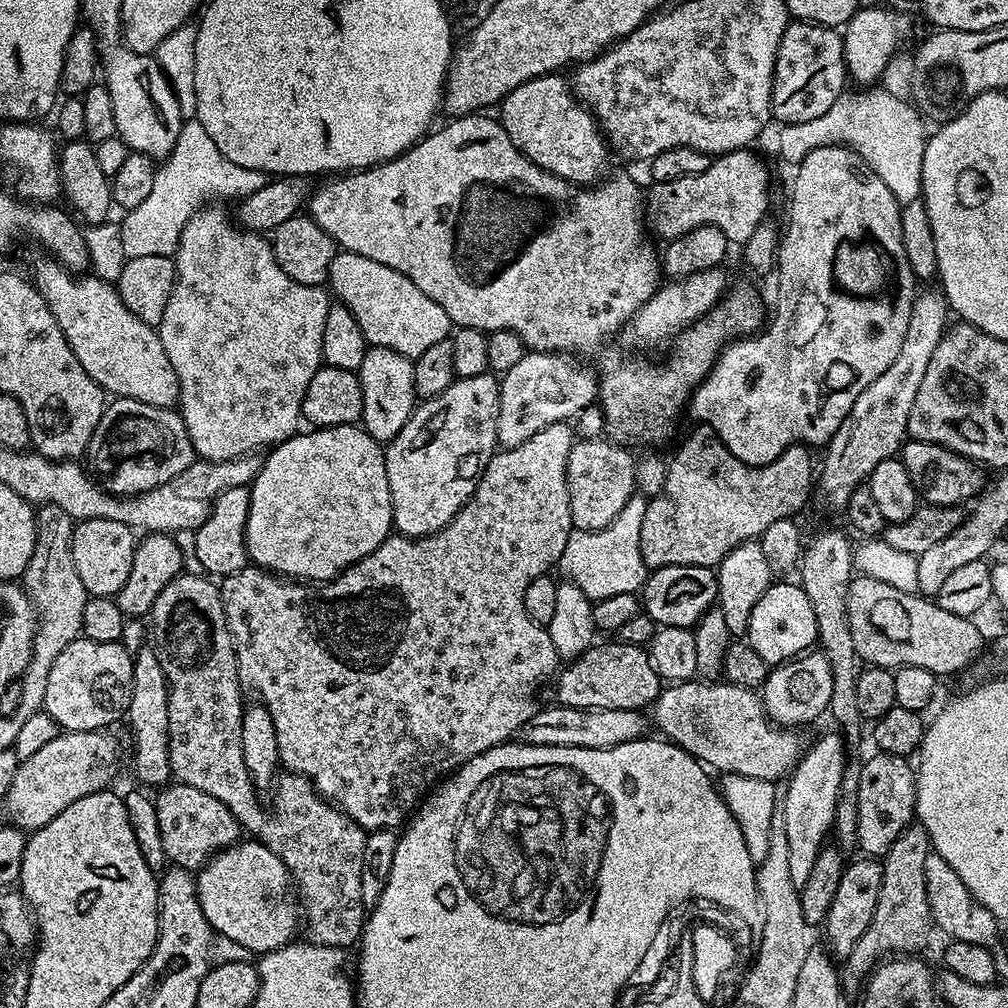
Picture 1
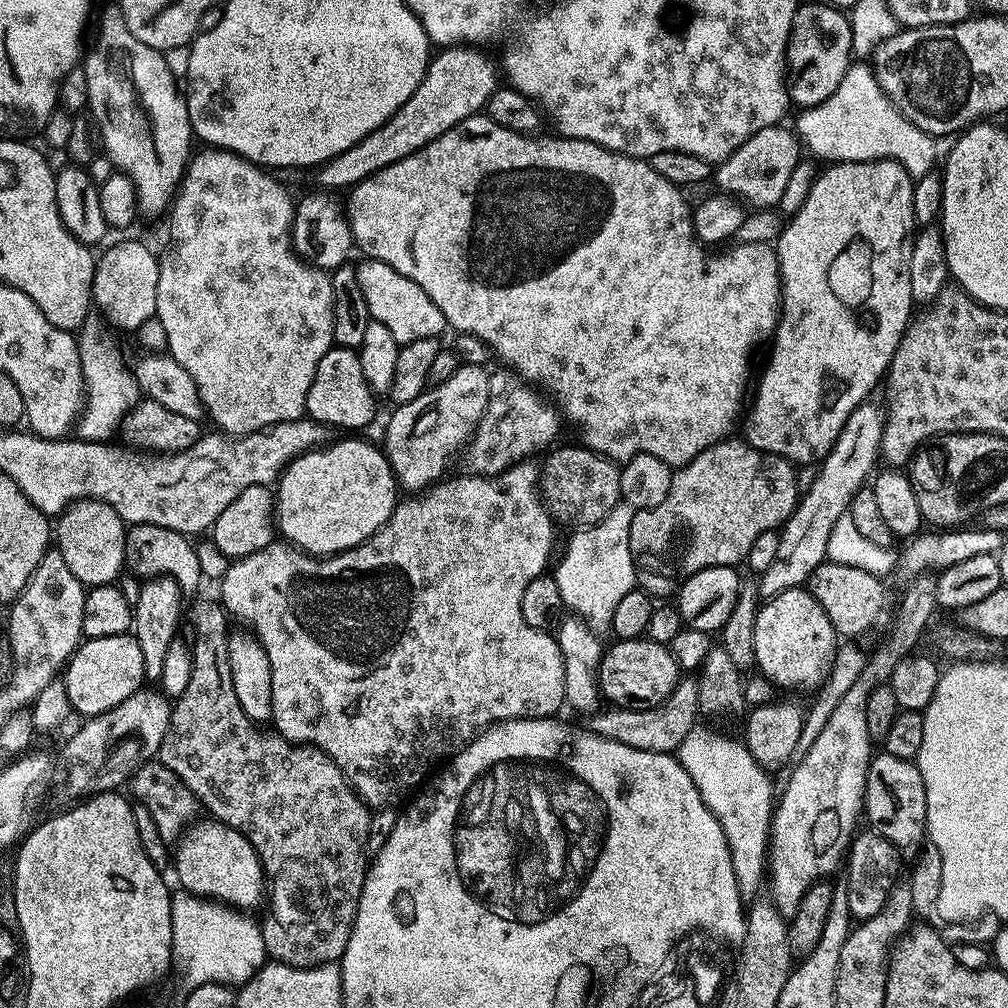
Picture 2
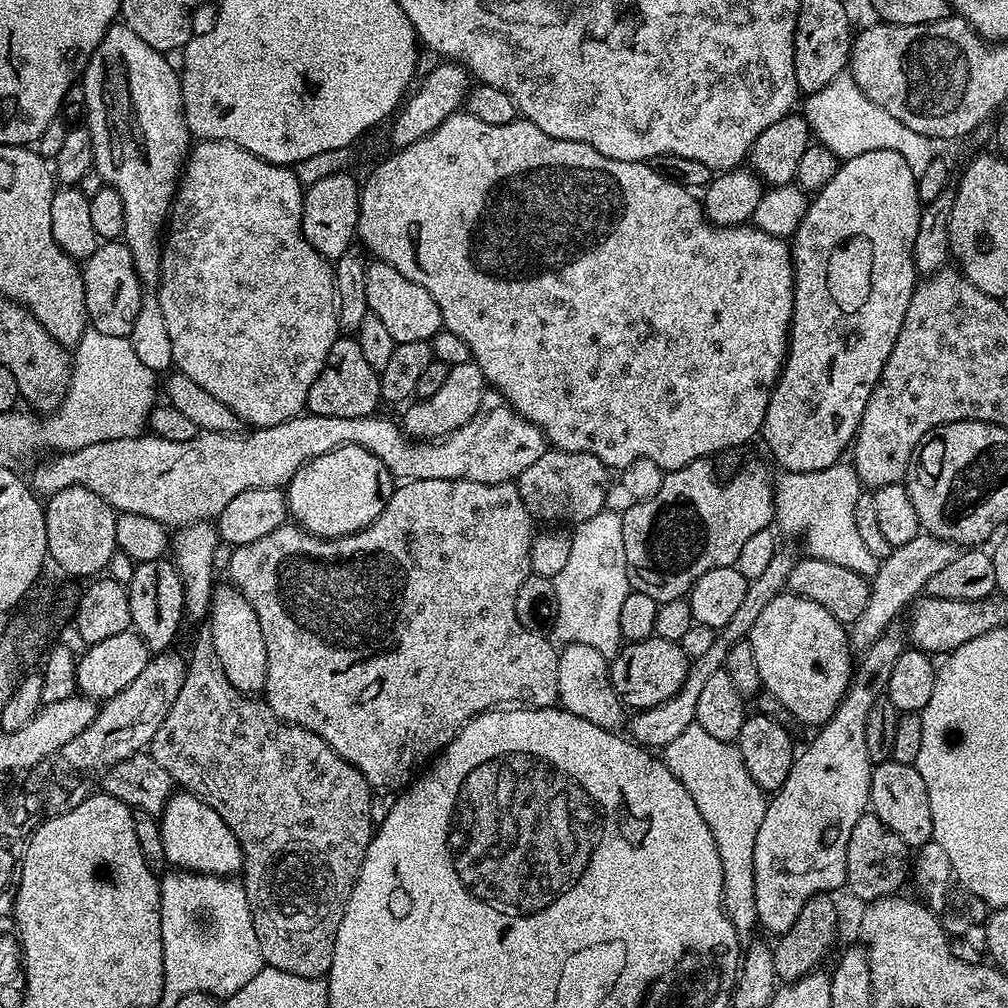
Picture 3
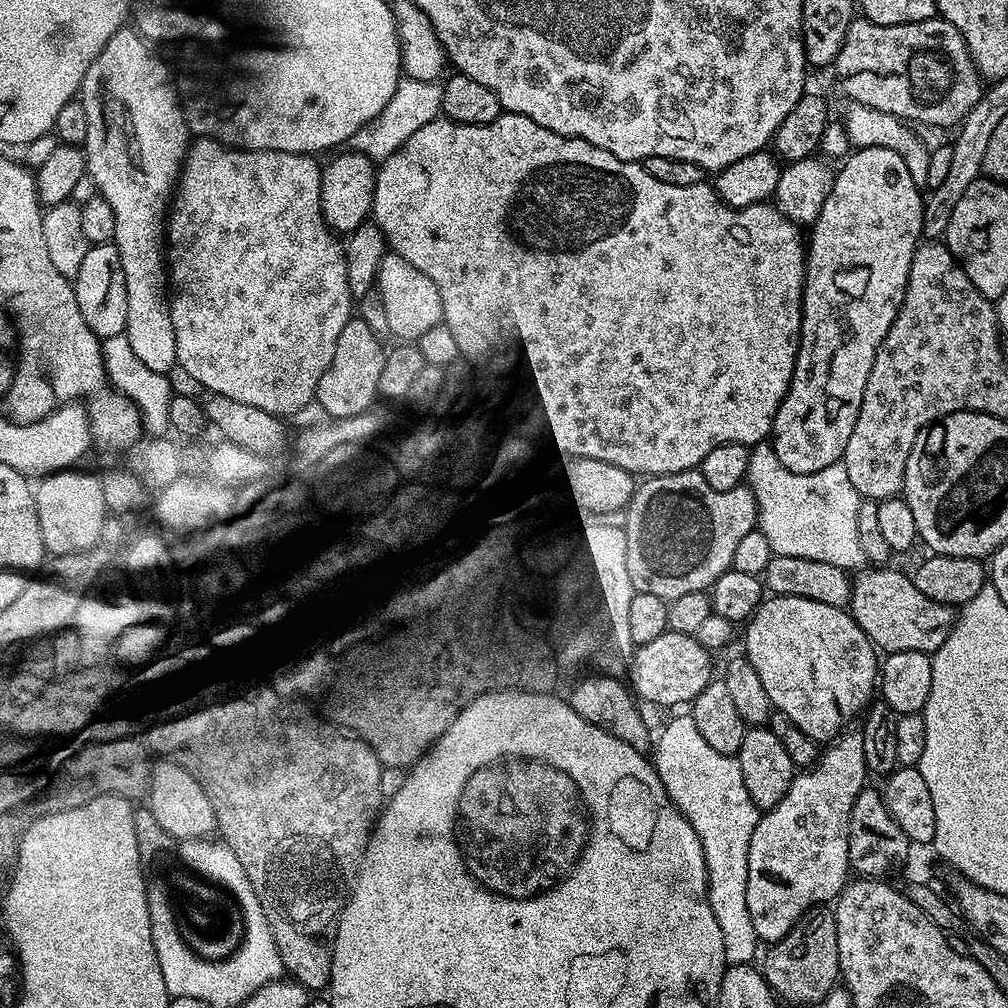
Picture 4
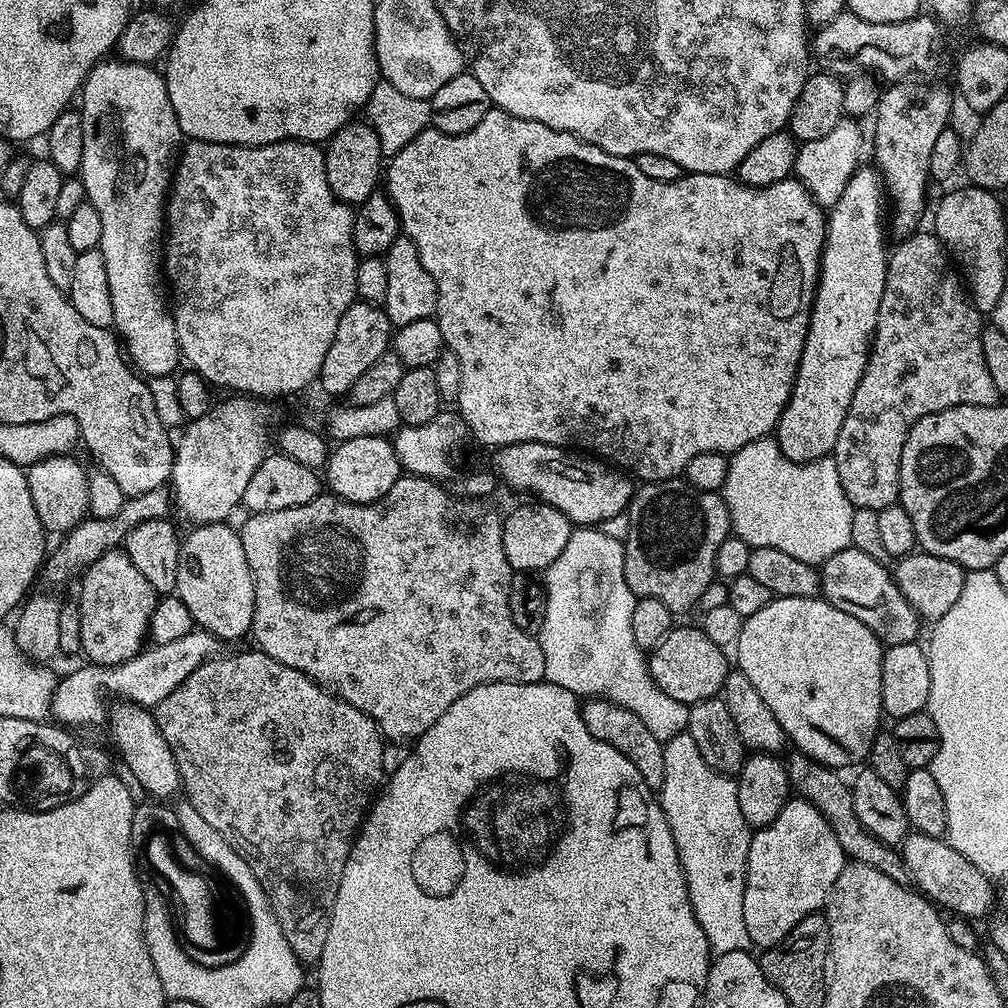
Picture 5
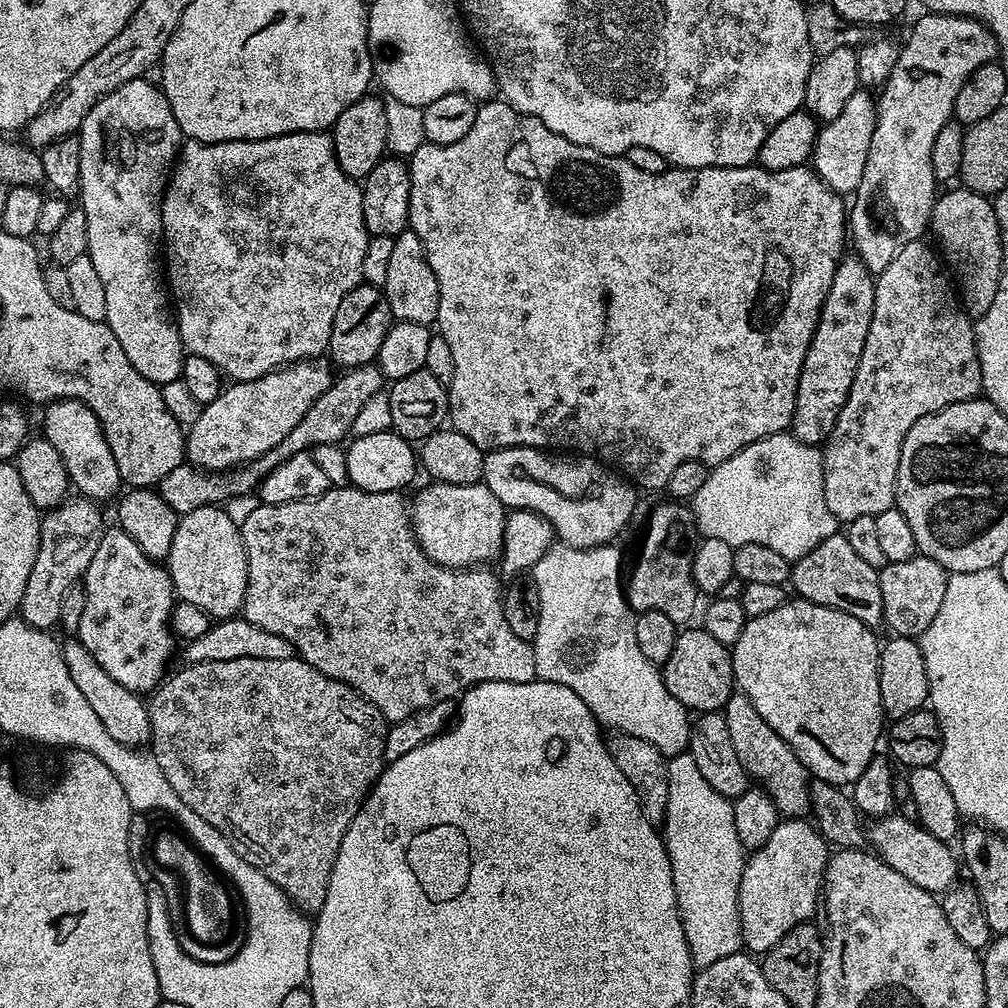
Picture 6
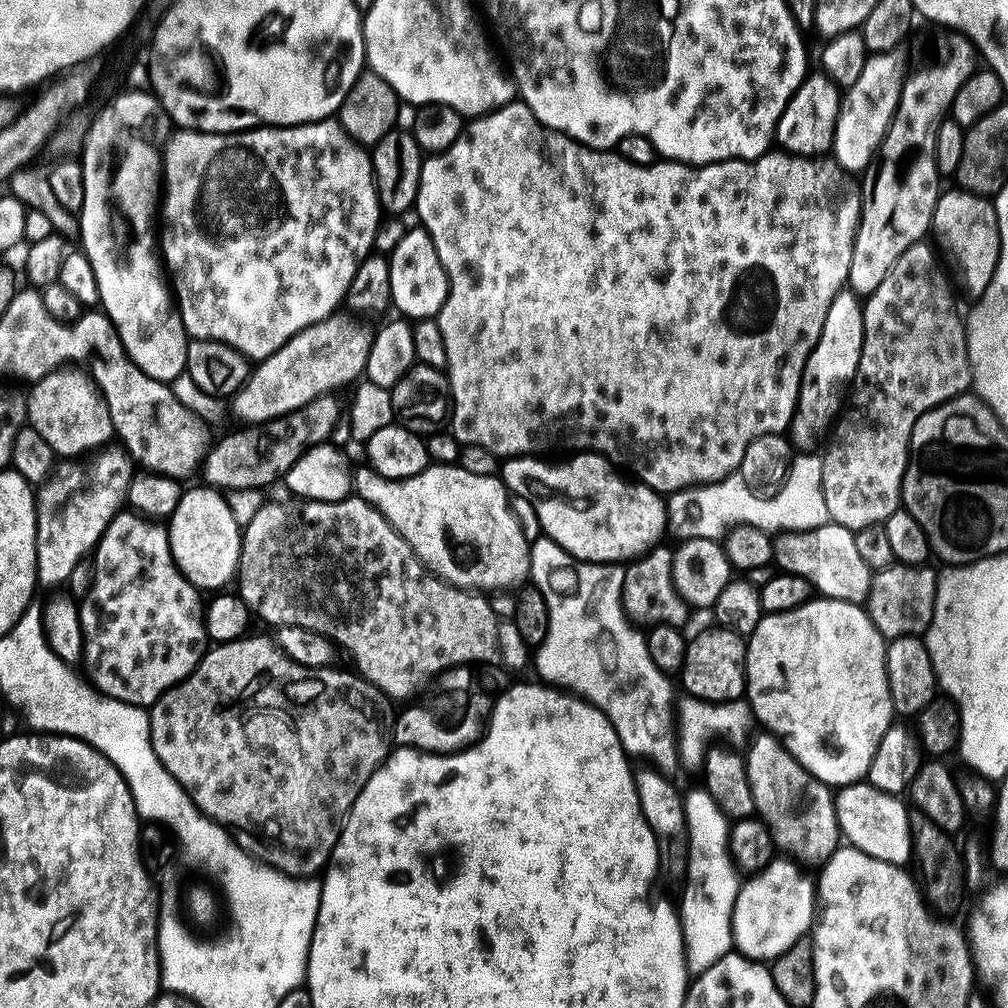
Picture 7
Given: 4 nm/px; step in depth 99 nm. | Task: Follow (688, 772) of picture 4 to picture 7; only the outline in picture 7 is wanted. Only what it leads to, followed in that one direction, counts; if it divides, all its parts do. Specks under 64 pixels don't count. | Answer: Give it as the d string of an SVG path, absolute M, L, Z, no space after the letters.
M702 786L685 791L682 799L686 851L682 856L684 889L680 892L678 915L684 935L685 964L689 973L698 974L702 970L710 970L718 958L733 951L732 915L742 878L728 849L730 821L724 811Z

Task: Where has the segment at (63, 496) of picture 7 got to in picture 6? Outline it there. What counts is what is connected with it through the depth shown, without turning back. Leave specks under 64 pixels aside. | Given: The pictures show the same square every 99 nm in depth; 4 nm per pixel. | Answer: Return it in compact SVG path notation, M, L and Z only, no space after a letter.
M87 498L72 499L65 499L51 509L40 522L40 545L34 558L34 570L26 582L18 609L19 619L32 628L52 630L59 625L62 597L66 595L67 588L77 584L83 577L84 571L90 566L90 558L94 558L94 550L98 550L98 541L105 527L100 517L101 505Z

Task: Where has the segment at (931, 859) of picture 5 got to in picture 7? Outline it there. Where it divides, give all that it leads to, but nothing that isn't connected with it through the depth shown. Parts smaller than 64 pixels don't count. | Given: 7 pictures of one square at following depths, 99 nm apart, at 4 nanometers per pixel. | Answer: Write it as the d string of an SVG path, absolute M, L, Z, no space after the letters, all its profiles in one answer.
M872 784L843 785L835 793L836 821L840 827L841 837L851 847L870 854L870 858L882 858L882 862L890 862L901 866L913 859L913 846L908 821L909 805L900 801L899 795L882 792Z

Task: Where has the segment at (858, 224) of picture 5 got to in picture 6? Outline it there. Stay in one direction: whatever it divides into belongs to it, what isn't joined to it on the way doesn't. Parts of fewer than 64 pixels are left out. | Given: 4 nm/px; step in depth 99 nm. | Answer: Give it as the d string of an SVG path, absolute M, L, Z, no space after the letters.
M845 255L836 267L830 294L826 294L820 321L814 330L810 350L806 350L806 362L802 362L802 374L798 378L790 431L804 444L823 445L834 430L834 422L838 422L838 414L850 394L850 386L862 358L862 346L866 346L866 334L874 314L875 289L873 273L859 256Z

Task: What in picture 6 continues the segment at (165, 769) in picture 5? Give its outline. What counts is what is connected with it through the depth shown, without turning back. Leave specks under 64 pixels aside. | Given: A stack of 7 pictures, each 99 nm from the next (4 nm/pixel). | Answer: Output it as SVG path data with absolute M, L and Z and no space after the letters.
M68 638L68 641L63 641L62 651L66 670L70 670L70 678L74 682L74 686L78 686L82 698L86 698L86 702L90 702L94 714L98 714L98 722L102 722L102 726L110 734L110 738L129 746L147 745L152 738L152 727L148 706L142 699L141 693L126 690L126 686L114 682L114 678L110 678L110 674L106 674L106 670L102 670L102 666L98 666L98 662L94 662L90 650L86 650L86 646L82 646L80 639Z

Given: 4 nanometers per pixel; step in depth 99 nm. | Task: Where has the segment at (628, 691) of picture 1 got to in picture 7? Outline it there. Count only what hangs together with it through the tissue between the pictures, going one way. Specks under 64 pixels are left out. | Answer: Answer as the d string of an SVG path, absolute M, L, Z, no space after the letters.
M711 627L688 640L688 648L684 651L684 658L680 662L678 679L684 683L683 691L687 695L698 698L699 700L709 700L715 704L727 704L733 700L741 699L746 692L744 682L744 650L746 640L741 633L732 632L729 628Z

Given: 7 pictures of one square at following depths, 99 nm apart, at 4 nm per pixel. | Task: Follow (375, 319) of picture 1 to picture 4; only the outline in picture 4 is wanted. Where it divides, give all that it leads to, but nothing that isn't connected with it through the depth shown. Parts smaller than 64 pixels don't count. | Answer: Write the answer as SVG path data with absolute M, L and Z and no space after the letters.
M385 254L376 271L374 288L382 302L382 310L386 312L386 329L396 335L397 341L415 342L426 330L430 330L430 326L438 326L443 321L438 286L434 286L434 282L430 282L422 270L414 270L406 258Z

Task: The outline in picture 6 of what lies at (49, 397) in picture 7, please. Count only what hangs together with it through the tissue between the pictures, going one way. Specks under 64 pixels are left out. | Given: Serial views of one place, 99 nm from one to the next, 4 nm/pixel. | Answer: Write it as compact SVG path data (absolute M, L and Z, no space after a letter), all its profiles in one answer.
M54 400L43 412L43 439L48 440L50 446L58 450L58 454L62 454L62 462L68 471L71 487L75 491L77 488L81 497L93 502L105 502L104 500L110 499L112 495L115 497L121 491L122 481L118 466L114 462L114 454L110 454L106 434L94 410L90 410L90 406L86 406L81 400Z

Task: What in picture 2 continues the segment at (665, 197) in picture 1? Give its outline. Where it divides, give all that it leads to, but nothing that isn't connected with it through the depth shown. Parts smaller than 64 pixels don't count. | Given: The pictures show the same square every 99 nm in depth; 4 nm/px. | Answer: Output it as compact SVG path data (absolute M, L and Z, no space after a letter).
M777 126L775 128L763 128L758 130L730 158L721 160L714 172L714 184L717 184L721 193L732 198L739 198L745 205L749 204L752 210L772 210L777 207L786 190L786 182L790 182L790 174L794 174L794 166L802 159L802 146L797 139L797 134L791 127Z

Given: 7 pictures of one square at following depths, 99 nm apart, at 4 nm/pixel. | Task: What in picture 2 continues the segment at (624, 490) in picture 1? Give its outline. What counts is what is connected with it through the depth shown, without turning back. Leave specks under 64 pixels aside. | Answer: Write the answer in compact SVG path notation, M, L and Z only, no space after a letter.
M579 447L560 448L557 452L549 451L549 456L540 468L538 488L542 493L544 507L557 525L565 524L568 530L595 526L622 500L619 488L621 469L608 457L593 452L591 448Z

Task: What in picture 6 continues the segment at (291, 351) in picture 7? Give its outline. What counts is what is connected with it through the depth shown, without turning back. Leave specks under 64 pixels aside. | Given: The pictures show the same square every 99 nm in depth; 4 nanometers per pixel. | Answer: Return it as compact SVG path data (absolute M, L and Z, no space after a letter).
M324 358L297 360L275 372L267 372L262 378L229 383L218 398L201 407L198 418L187 429L187 463L210 472L222 472L270 451L302 422L306 410L331 386L334 379L331 370Z

